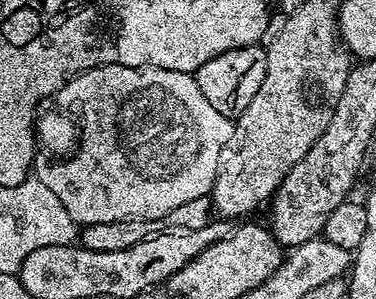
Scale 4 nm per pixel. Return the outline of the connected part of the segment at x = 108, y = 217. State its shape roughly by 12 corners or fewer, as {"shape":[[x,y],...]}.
{"shape":[[193,73],[72,77],[72,164],[34,168],[77,225],[211,193],[234,124]]}

